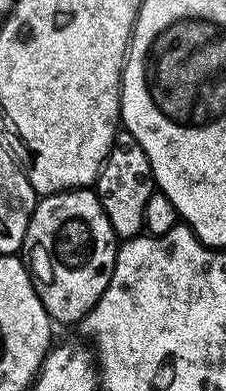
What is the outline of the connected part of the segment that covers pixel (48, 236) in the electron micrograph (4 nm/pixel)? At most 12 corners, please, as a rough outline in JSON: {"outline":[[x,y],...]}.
{"outline":[[90,187],[36,203],[25,260],[56,325],[113,278],[117,237]]}

